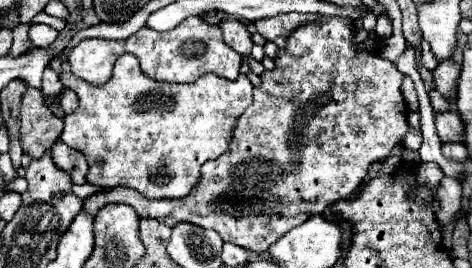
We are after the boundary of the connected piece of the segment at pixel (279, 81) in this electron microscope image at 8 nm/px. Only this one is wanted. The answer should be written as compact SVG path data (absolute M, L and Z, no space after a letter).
M320 16L320 22L306 24L304 28L298 28L288 38L288 48L280 50L280 54L276 58L276 68L272 72L266 70L262 74L262 84L258 88L254 88L254 102L252 102L252 106L236 122L236 132L234 132L230 150L224 152L224 156L220 156L220 158L210 160L208 164L204 164L202 176L196 182L196 188L192 188L192 192L188 196L184 196L180 200L148 200L148 198L140 196L136 190L130 190L130 188L114 188L114 190L110 188L108 192L104 192L104 196L90 196L88 200L84 200L84 210L96 214L108 202L124 202L124 204L130 204L138 212L140 218L154 218L154 220L160 220L162 224L166 224L170 228L174 228L180 222L190 222L190 224L196 224L200 228L212 228L212 230L216 230L222 236L224 242L238 244L238 246L242 246L246 250L252 250L252 252L266 252L266 248L270 248L290 228L304 224L310 216L324 214L324 210L330 204L334 204L334 202L338 202L342 198L348 198L362 184L362 180L368 174L368 168L374 162L384 160L392 152L392 148L396 144L402 144L402 140L404 140L404 136L408 132L408 122L406 122L408 108L406 108L404 98L400 98L402 74L398 72L398 68L392 62L380 58L376 54L376 50L368 52L368 50L360 50L356 44L352 44L354 32L352 32L350 26L352 26L352 20L336 20L336 18L330 18L330 16Z

